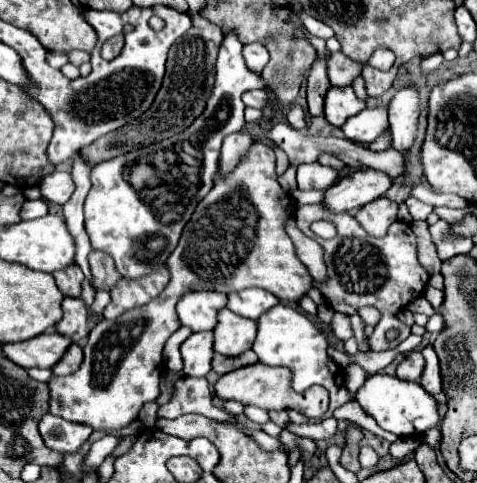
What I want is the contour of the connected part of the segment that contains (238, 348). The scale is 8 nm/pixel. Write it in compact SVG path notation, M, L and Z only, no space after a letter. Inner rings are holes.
M223 308L219 312L219 324L213 332L215 332L215 352L233 358L251 350L257 336L257 322Z

